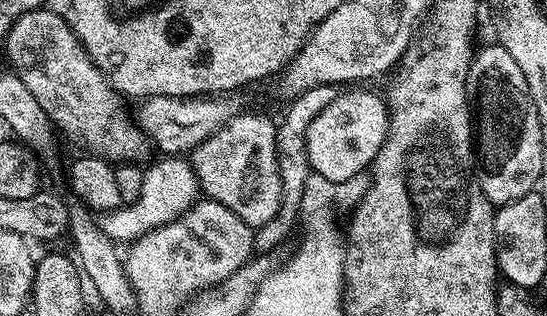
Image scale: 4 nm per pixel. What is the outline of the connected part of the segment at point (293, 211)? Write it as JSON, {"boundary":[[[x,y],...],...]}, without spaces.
{"boundary":[[[337,85],[312,86],[302,94],[295,95],[282,122],[277,125],[277,152],[278,167],[280,168],[282,202],[280,212],[266,225],[260,226],[255,231],[254,247],[257,253],[271,253],[273,249],[282,243],[290,230],[297,225],[301,215],[304,184],[311,174],[310,162],[307,160],[307,130],[309,124],[316,118],[319,112],[338,98],[340,93]]]}

